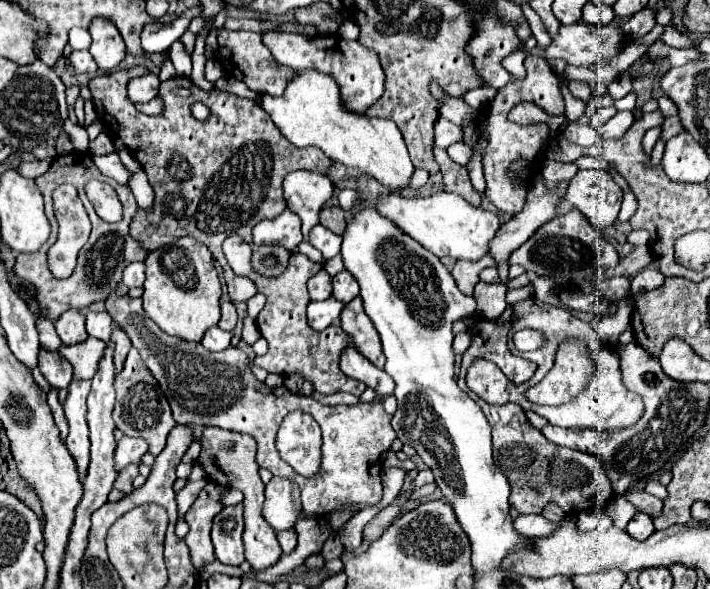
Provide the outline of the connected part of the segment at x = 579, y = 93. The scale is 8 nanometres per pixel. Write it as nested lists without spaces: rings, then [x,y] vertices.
[[[570,81],[569,82],[569,90],[572,93],[572,95],[578,99],[588,101],[591,97],[591,90],[589,85],[584,82],[580,81]]]

